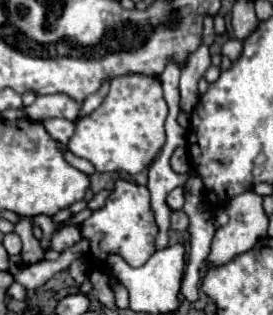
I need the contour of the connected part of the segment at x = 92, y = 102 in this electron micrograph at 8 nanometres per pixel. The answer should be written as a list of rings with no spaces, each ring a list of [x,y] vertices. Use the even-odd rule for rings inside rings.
[[[106,81],[102,87],[100,87],[100,91],[94,95],[94,97],[88,97],[84,103],[82,103],[82,109],[80,109],[80,113],[78,113],[78,117],[86,117],[86,115],[90,115],[100,103],[102,103],[102,99],[104,99],[104,95],[108,93],[108,83],[110,81]]]

